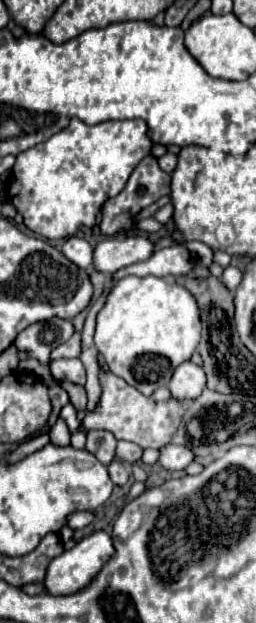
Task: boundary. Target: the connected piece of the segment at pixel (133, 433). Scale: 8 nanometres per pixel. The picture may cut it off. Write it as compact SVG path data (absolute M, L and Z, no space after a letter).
M106 372L100 374L102 382L102 398L94 412L88 412L82 420L84 430L102 428L110 430L118 440L130 440L142 448L162 448L166 446L178 430L180 424L180 402L176 402L166 386L156 390L152 396L140 394L134 386L128 386L122 378Z

